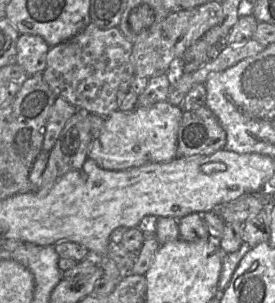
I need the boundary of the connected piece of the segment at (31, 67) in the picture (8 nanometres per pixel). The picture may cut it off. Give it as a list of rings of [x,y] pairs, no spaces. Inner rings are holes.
[[[20,34],[17,40],[17,64],[27,75],[42,73],[47,65],[50,45],[39,35]]]

